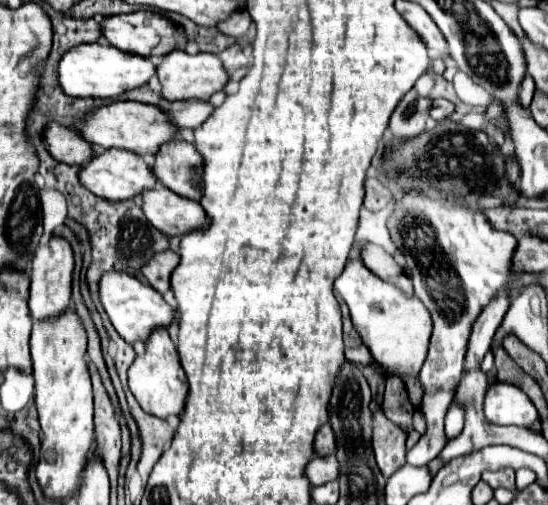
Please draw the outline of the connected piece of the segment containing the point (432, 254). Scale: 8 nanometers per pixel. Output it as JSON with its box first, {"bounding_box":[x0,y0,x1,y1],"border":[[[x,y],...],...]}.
{"bounding_box":[388,198,528,466],"border":[[[416,198],[412,206],[396,206],[388,220],[388,228],[394,244],[404,252],[412,268],[416,296],[428,308],[434,322],[428,356],[420,370],[420,384],[424,390],[420,410],[426,418],[426,434],[406,454],[406,462],[422,466],[436,458],[446,446],[444,416],[462,378],[472,324],[500,290],[506,290],[508,296],[514,298],[528,282],[524,274],[514,278],[512,270],[512,256],[518,240],[506,232],[494,232],[478,210],[462,206],[460,200],[454,200],[454,206],[446,208],[444,200]]]}

